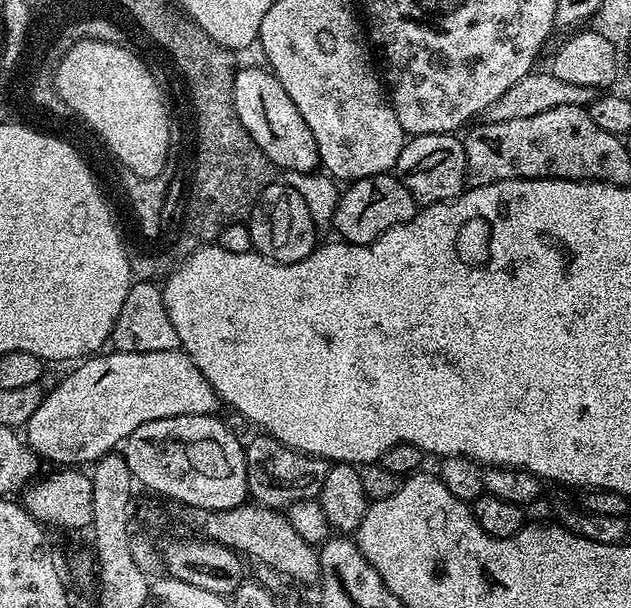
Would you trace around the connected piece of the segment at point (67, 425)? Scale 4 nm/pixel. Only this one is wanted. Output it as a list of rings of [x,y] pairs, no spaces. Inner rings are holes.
[[[183,350],[157,352],[105,351],[93,354],[77,363],[76,369],[61,384],[47,389],[45,400],[35,410],[26,425],[26,443],[37,457],[53,460],[56,466],[88,466],[119,449],[138,426],[158,418],[175,416],[210,416],[222,401],[206,382],[202,370]]]

